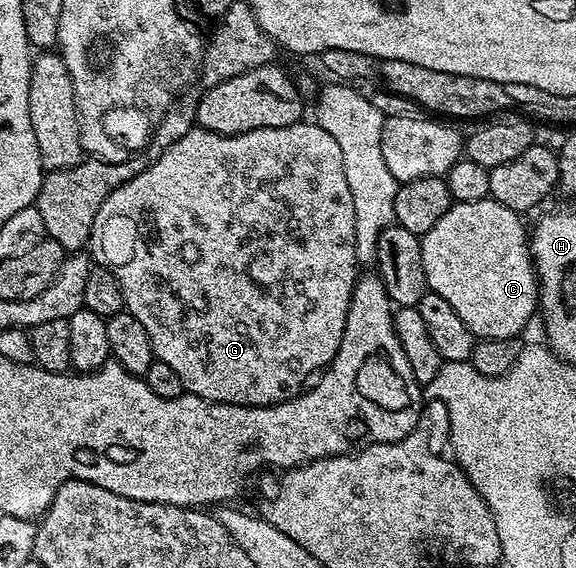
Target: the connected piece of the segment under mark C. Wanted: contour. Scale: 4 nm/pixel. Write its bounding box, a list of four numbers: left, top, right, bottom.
[421,198,538,339]

